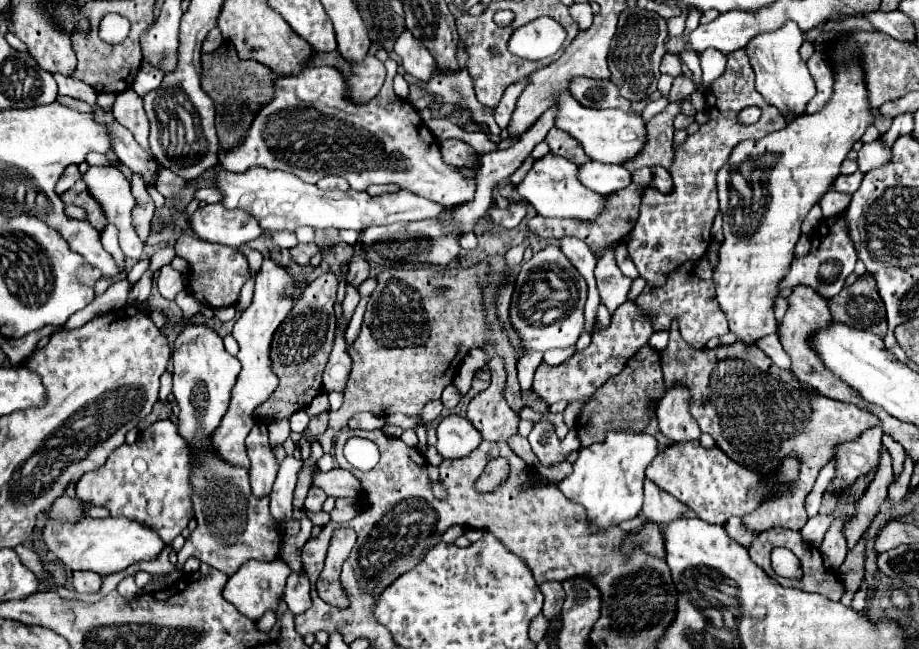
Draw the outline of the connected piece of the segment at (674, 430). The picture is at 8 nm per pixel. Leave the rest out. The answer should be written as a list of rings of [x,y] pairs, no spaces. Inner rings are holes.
[[[675,385],[669,387],[667,395],[663,395],[657,403],[659,429],[671,441],[691,441],[699,439],[701,435],[699,425],[695,423],[695,419],[691,419],[689,413],[689,399],[691,399],[691,389]]]

